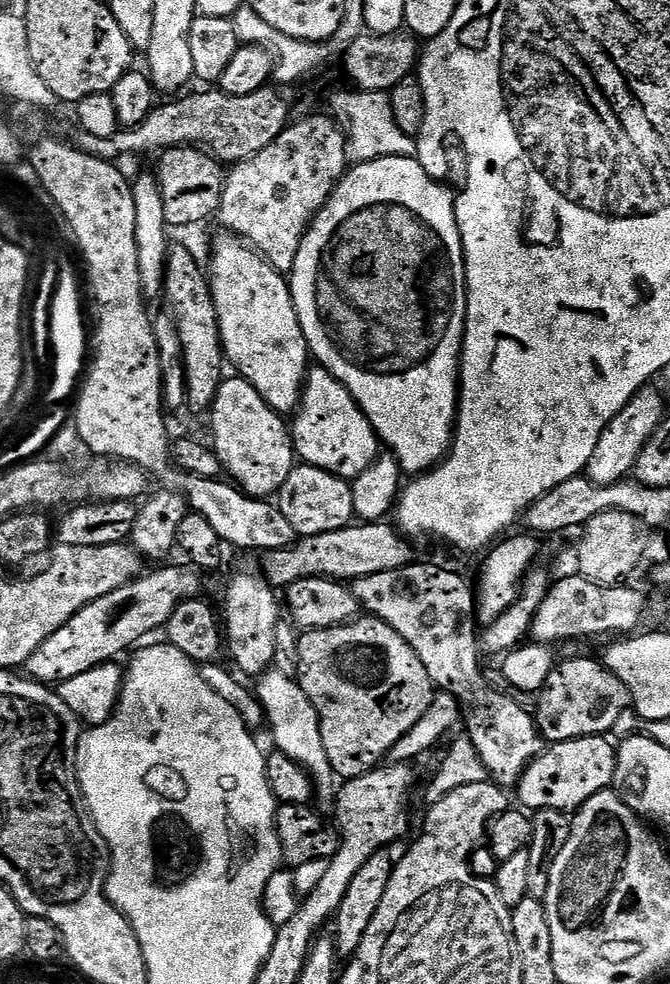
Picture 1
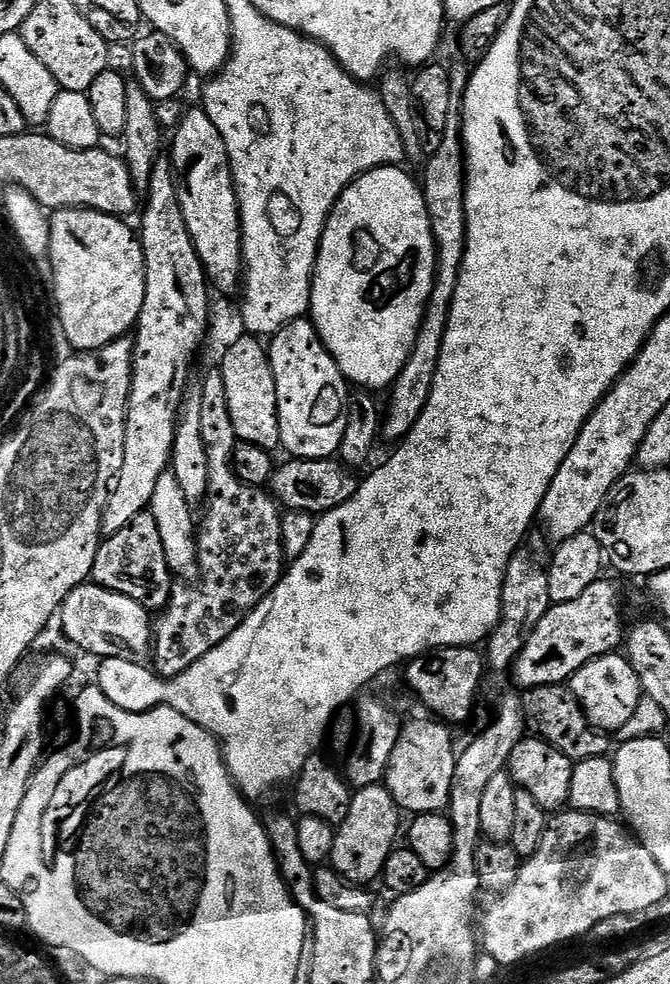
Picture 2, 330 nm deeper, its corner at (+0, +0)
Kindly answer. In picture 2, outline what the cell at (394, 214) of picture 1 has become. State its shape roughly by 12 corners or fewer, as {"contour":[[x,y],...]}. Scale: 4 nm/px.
{"contour":[[364,172],[324,227],[312,325],[391,389],[436,278],[424,189]]}

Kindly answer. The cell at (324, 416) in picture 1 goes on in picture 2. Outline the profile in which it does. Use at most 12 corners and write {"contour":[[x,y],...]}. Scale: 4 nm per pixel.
{"contour":[[311,319],[271,337],[280,442],[335,457],[349,381]]}

